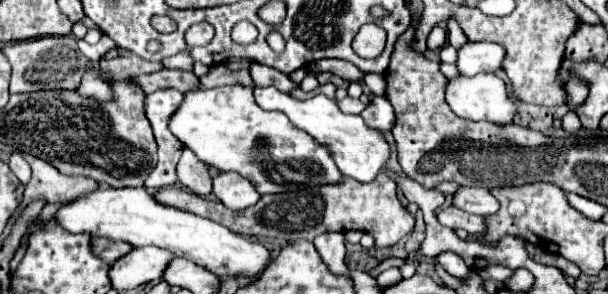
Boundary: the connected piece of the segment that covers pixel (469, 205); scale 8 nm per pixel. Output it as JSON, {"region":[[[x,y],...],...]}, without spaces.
{"region":[[[459,186],[459,190],[453,194],[453,206],[479,216],[489,216],[499,210],[499,202],[491,196],[487,188],[469,188],[469,186]]]}

